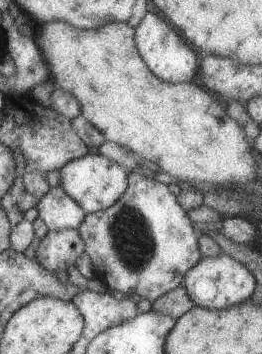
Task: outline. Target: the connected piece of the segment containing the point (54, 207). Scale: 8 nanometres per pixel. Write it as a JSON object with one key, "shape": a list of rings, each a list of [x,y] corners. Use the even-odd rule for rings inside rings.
{"shape":[[[61,186],[51,188],[38,201],[36,208],[47,228],[55,231],[78,228],[87,213]]]}

